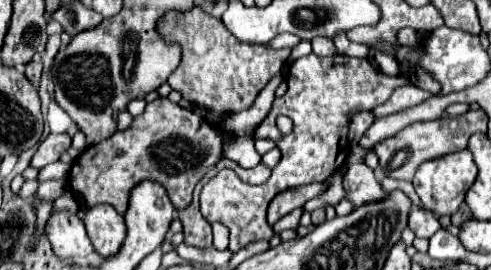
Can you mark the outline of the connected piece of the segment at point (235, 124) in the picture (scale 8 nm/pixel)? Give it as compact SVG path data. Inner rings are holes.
M276 75L268 81L268 85L262 89L262 93L256 97L252 109L246 109L244 113L228 115L218 123L222 133L232 133L232 139L222 137L224 143L224 157L240 163L242 167L249 169L261 162L261 156L254 149L254 131L268 115L272 101L274 101L274 89L280 85L282 75Z

